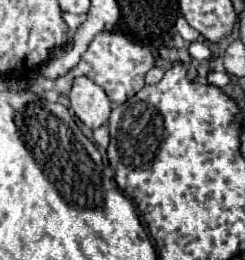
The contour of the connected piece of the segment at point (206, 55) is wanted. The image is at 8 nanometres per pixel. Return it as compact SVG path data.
M192 42L190 48L188 48L188 52L196 60L210 60L210 56L212 56L212 50L204 42Z

